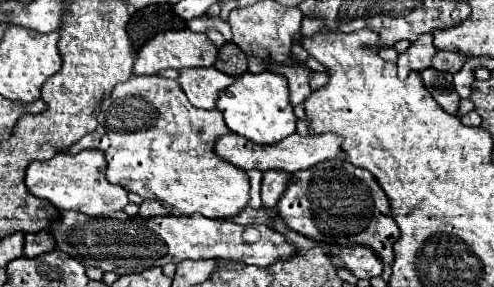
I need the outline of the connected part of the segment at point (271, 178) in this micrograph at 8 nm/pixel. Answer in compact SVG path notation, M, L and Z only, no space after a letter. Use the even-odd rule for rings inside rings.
M271 170L271 172L263 172L263 180L261 180L261 200L265 208L273 208L279 200L279 196L283 194L283 188L287 186L287 180L291 178L291 174L287 172L279 172L279 170Z

